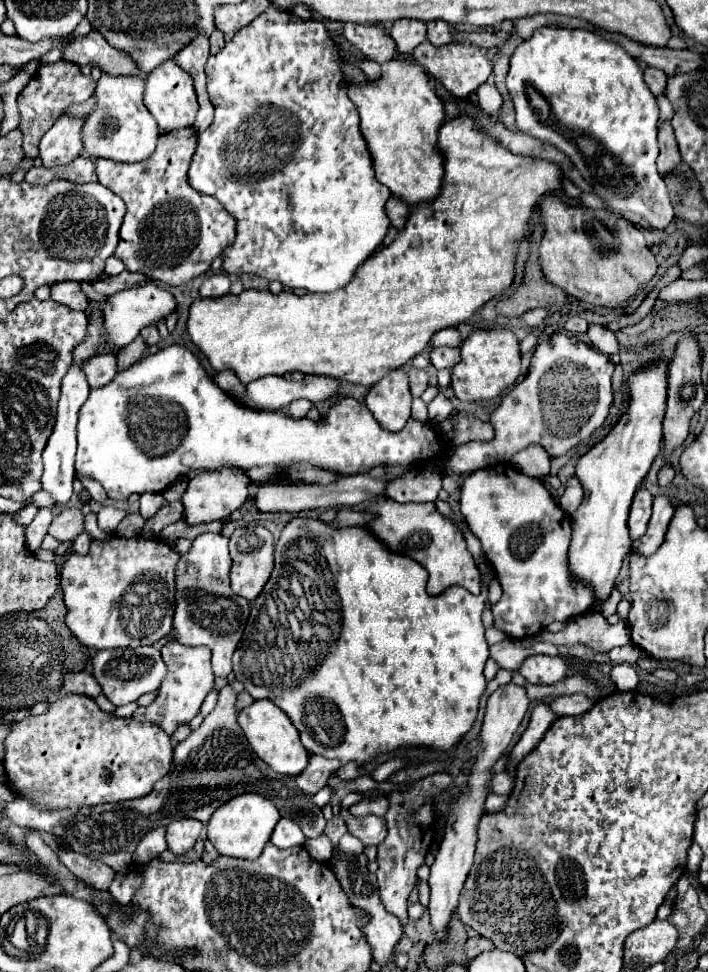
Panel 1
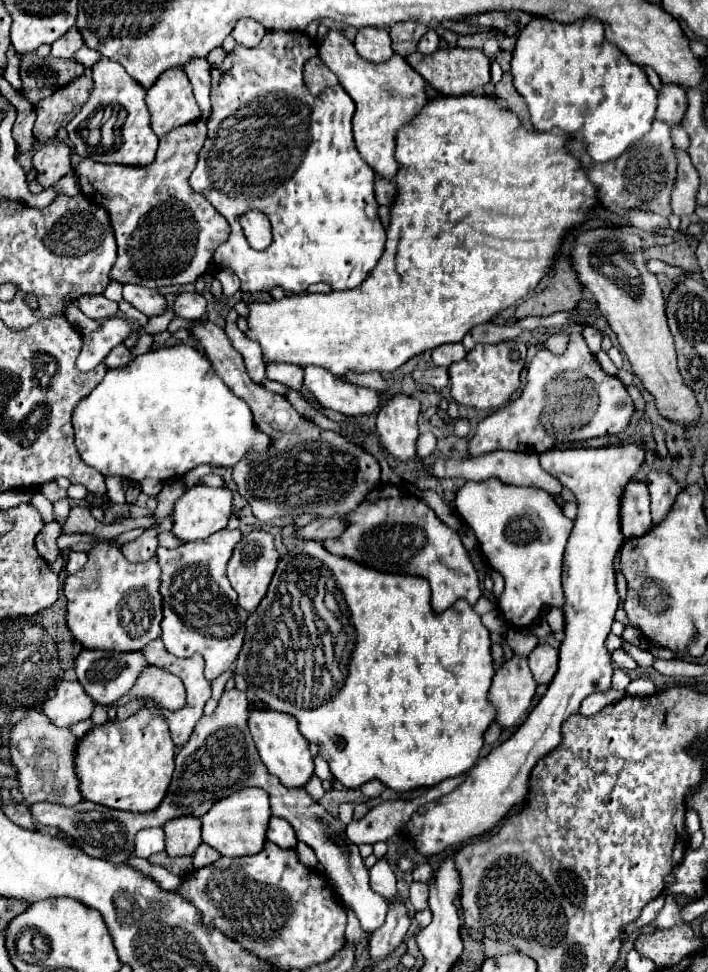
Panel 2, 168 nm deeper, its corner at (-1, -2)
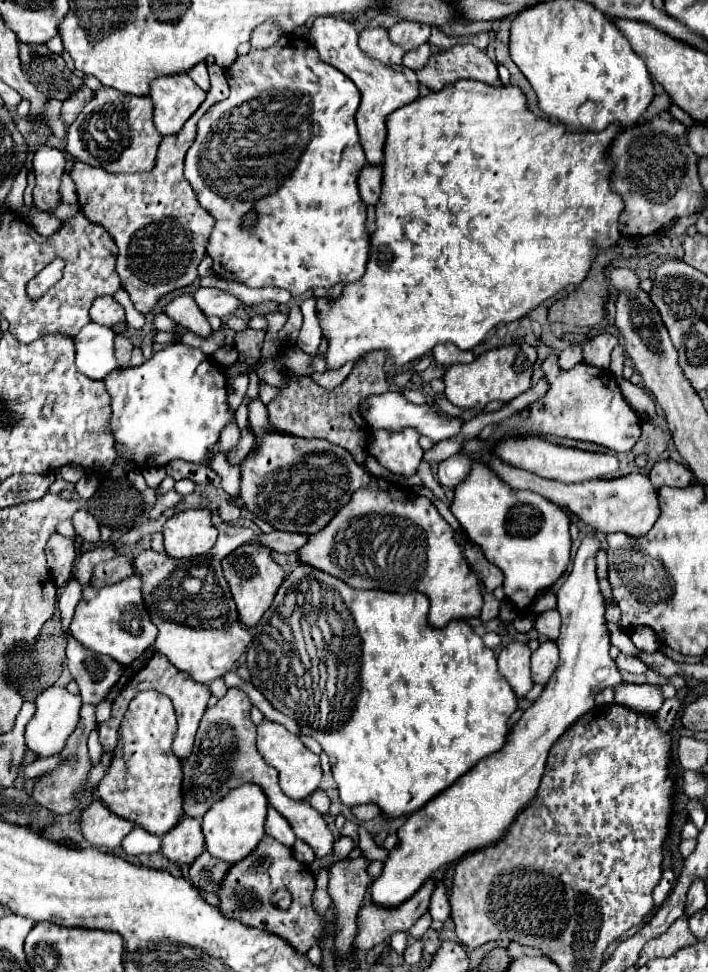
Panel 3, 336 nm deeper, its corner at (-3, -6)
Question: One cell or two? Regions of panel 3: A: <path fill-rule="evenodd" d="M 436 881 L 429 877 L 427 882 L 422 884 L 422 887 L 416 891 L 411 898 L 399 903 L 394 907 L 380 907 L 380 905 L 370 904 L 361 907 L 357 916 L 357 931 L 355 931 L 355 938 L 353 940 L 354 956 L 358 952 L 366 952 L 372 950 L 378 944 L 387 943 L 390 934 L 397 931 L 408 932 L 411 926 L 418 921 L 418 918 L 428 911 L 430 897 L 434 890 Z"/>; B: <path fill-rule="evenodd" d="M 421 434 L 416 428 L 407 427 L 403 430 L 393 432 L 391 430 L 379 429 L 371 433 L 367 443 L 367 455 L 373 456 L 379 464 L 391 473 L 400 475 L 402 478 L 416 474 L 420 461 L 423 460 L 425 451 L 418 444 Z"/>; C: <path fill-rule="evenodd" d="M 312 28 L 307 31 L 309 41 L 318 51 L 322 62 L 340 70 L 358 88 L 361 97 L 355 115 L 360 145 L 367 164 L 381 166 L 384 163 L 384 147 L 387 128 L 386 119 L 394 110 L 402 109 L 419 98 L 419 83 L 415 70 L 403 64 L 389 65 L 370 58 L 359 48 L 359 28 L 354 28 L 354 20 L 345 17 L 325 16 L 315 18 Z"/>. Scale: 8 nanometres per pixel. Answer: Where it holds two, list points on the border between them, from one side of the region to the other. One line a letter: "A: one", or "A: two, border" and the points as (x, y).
A: one
B: one
C: one

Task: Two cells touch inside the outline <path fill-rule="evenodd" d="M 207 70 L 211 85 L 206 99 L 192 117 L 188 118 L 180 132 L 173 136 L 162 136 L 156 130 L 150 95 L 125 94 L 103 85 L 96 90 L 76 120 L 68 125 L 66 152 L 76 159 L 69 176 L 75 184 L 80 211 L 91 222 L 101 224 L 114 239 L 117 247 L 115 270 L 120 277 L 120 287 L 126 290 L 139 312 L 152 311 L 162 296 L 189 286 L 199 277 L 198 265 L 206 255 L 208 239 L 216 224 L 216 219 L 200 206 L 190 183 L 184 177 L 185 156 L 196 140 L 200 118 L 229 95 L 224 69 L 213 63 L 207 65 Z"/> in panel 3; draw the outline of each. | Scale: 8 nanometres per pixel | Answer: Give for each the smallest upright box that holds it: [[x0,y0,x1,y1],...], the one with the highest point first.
[[69,63,229,312],[66,86,163,173]]

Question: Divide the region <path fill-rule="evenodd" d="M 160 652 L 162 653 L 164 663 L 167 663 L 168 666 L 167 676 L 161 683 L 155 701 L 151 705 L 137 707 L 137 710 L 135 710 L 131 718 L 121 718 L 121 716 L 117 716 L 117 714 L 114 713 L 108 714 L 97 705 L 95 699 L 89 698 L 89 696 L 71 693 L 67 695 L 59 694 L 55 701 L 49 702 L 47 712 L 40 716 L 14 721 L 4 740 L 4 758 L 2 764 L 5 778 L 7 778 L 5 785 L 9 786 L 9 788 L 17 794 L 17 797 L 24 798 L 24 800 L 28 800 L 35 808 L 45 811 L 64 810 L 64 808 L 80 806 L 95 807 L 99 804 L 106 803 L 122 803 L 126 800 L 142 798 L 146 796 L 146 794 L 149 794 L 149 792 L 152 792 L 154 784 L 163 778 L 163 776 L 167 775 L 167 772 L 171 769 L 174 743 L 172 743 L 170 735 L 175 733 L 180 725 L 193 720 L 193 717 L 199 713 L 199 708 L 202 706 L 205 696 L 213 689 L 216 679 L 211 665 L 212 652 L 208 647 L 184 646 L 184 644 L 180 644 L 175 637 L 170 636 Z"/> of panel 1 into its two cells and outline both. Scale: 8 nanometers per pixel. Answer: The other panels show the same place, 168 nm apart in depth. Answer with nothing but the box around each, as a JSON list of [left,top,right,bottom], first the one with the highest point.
[[132,636,216,735],[4,695,174,811]]

